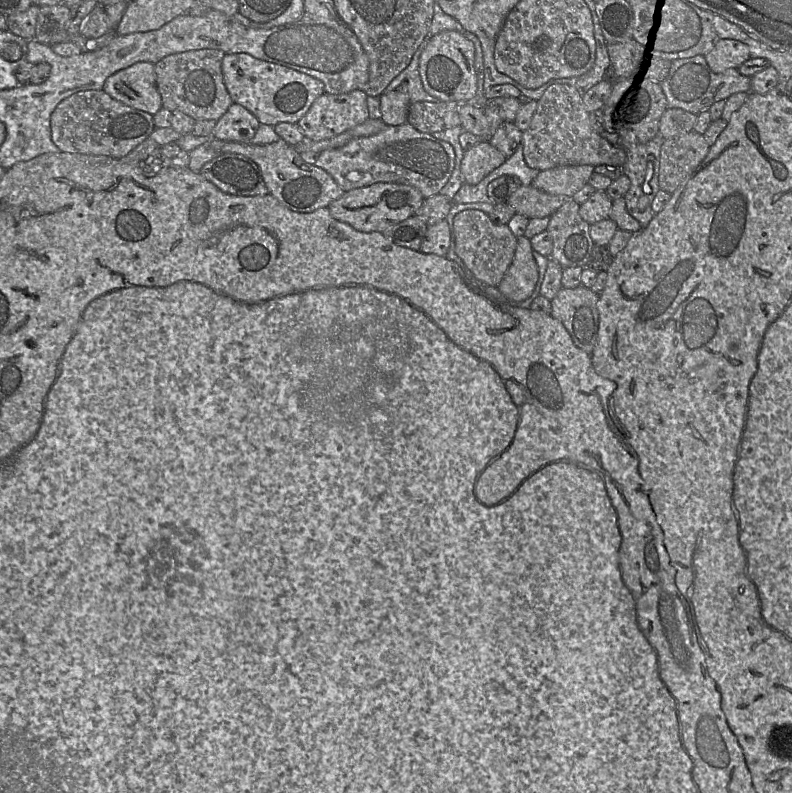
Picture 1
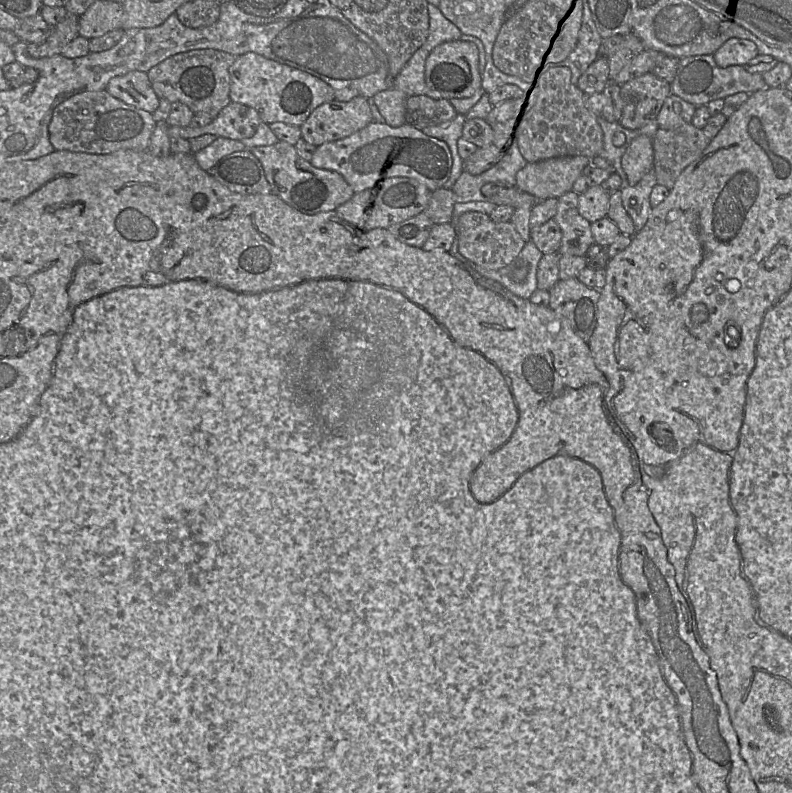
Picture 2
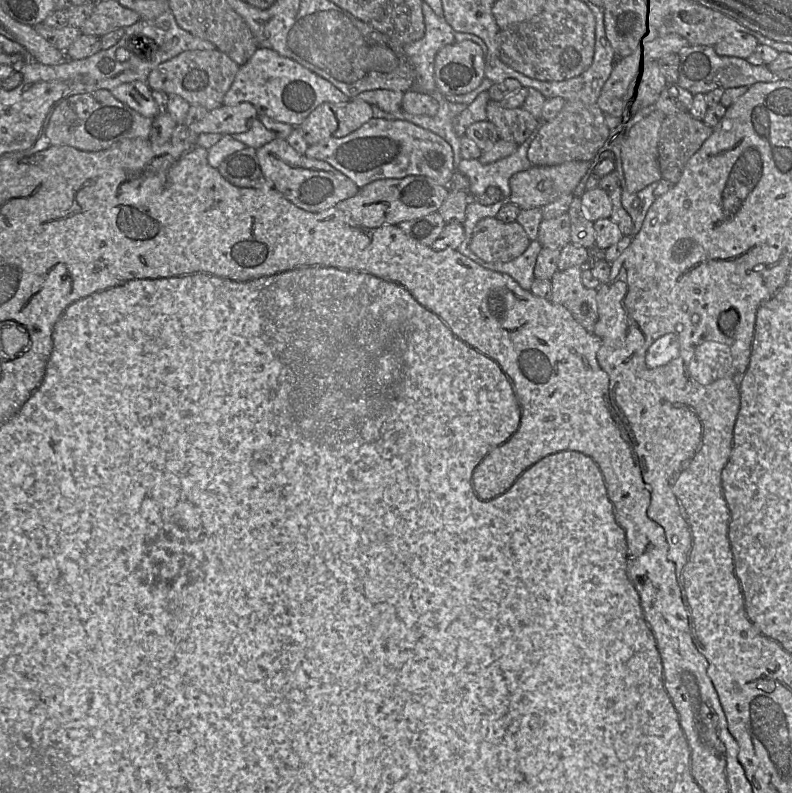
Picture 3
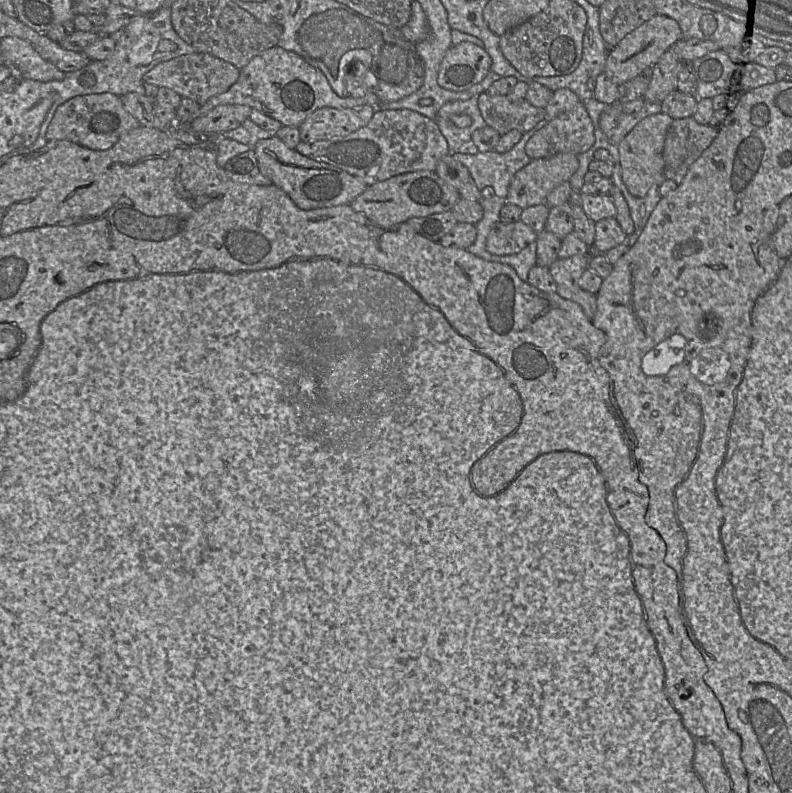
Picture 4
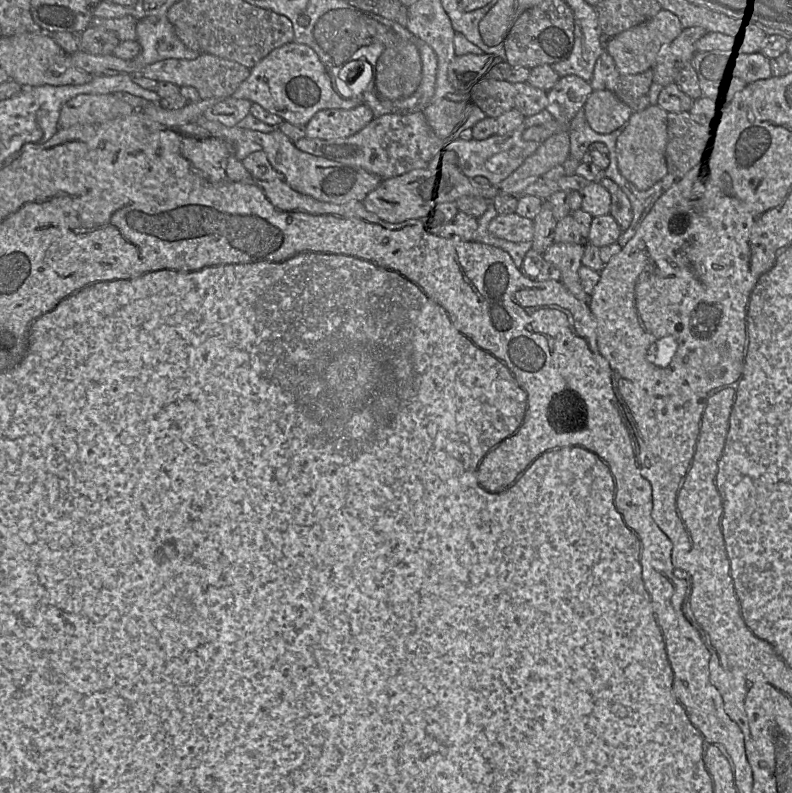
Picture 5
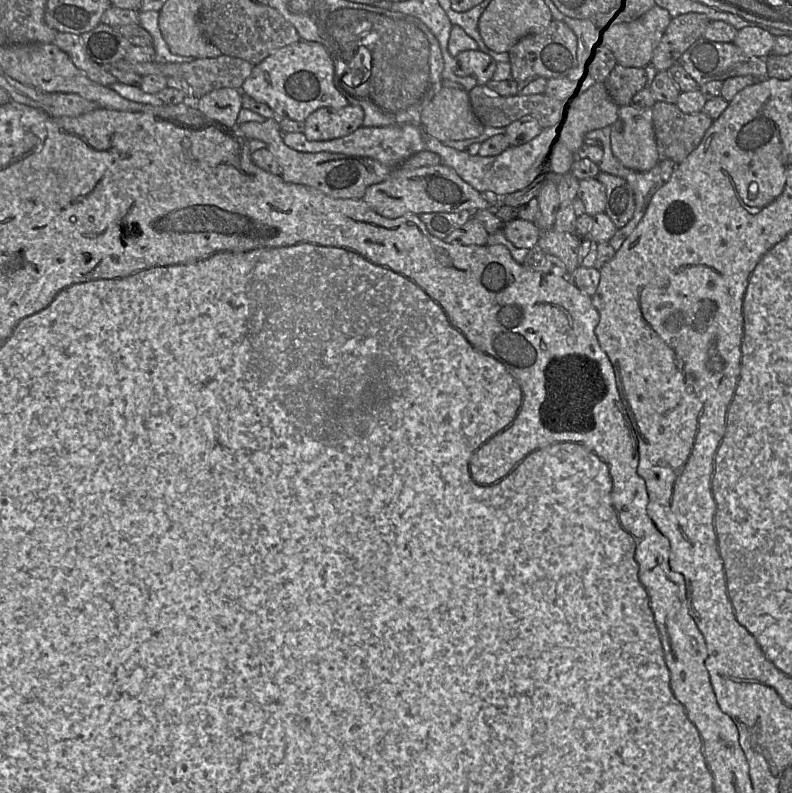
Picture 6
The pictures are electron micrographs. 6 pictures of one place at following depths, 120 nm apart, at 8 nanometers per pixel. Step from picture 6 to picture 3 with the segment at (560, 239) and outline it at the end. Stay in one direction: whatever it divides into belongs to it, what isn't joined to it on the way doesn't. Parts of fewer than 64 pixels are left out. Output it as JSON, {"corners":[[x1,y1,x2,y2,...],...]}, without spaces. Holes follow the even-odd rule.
{"corners":[[580,267,556,271,551,278,551,302,564,306,586,331,593,333,598,320,597,289,589,289,582,284,581,272]]}

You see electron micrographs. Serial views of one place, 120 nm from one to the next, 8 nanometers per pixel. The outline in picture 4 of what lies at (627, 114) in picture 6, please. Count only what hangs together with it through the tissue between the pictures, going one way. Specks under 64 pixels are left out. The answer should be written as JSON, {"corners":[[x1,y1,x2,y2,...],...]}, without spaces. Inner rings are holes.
{"corners":[[663,112,653,113,641,120,618,146,621,178,629,193,643,197,654,185,661,185,664,174,663,150,666,135,673,119]]}

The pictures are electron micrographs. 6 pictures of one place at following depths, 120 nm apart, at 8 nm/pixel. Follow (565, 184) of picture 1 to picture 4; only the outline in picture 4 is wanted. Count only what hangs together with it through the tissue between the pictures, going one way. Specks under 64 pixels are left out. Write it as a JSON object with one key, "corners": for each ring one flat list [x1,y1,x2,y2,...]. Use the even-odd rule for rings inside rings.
{"corners":[[558,153,530,160,511,178,505,203,522,209,544,203,546,196,570,178,579,168,577,155]]}

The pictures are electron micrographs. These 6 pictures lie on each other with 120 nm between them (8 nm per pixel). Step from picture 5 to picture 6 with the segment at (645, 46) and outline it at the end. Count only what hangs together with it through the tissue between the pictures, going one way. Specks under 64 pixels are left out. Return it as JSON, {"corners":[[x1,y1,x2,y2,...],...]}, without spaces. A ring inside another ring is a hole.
{"corners":[[653,6,639,18,606,29,605,44,612,50,618,65,645,68,651,63,671,20,666,9]]}

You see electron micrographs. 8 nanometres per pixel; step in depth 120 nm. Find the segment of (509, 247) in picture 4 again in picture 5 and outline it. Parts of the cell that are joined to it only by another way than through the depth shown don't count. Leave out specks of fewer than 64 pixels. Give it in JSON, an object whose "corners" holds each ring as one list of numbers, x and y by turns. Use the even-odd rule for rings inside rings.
{"corners":[[516,213,496,216,491,220,488,231,491,235,508,242,532,242,534,237,534,222,518,216]]}

